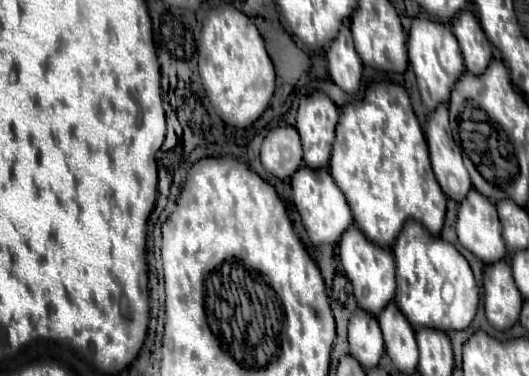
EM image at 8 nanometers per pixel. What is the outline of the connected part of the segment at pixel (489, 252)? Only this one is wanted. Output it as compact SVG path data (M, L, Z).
M471 190L469 198L465 198L465 202L459 202L457 236L459 242L485 264L507 256L497 208L493 202L489 202L489 198L477 194L477 190Z

